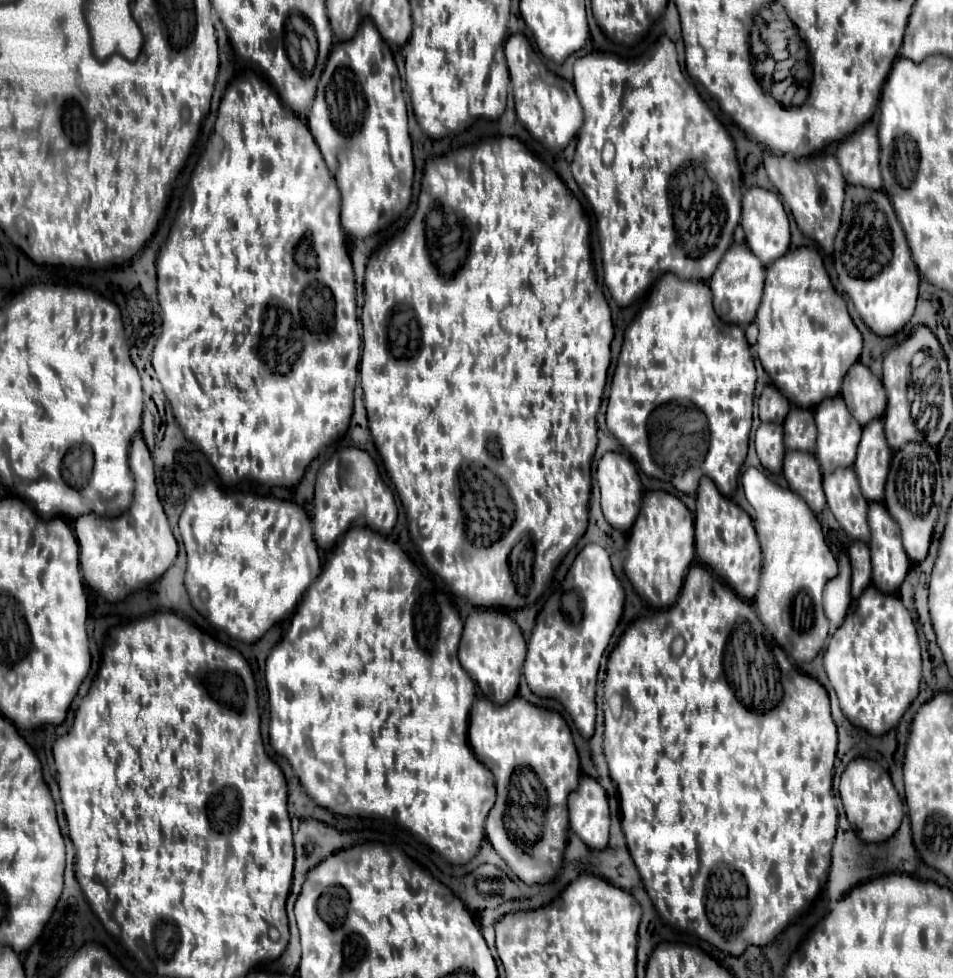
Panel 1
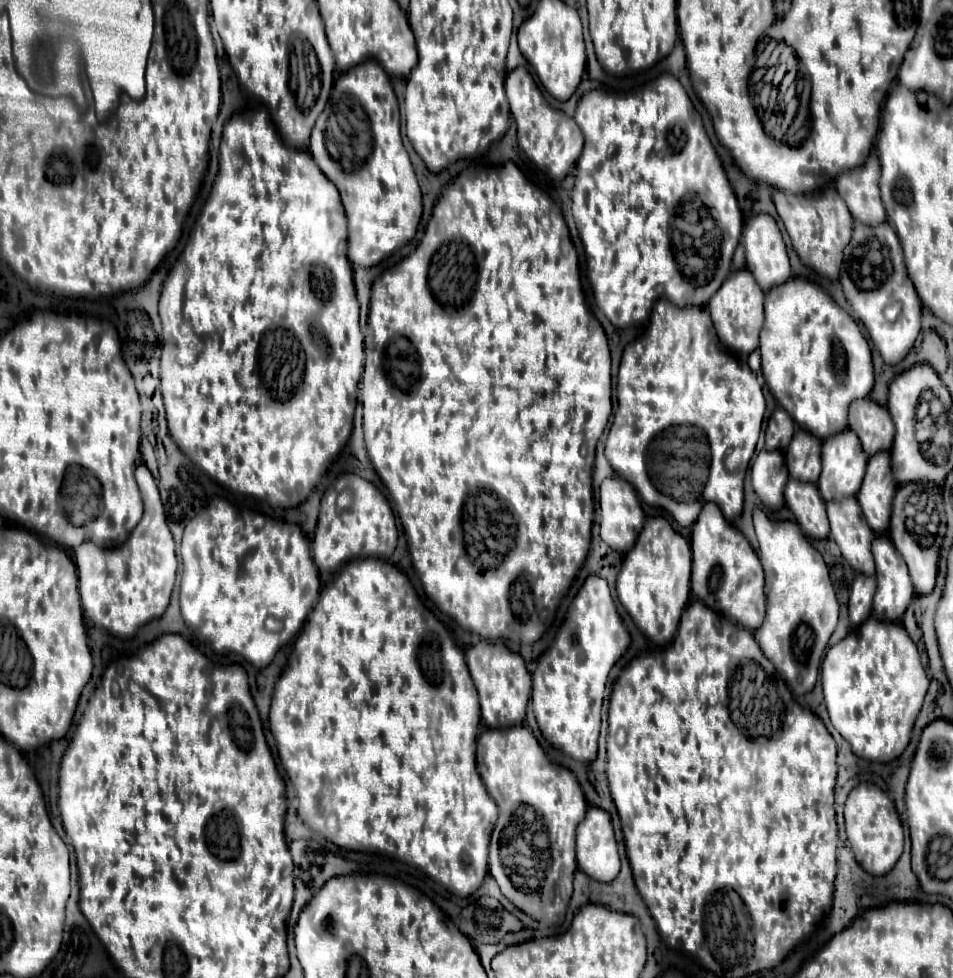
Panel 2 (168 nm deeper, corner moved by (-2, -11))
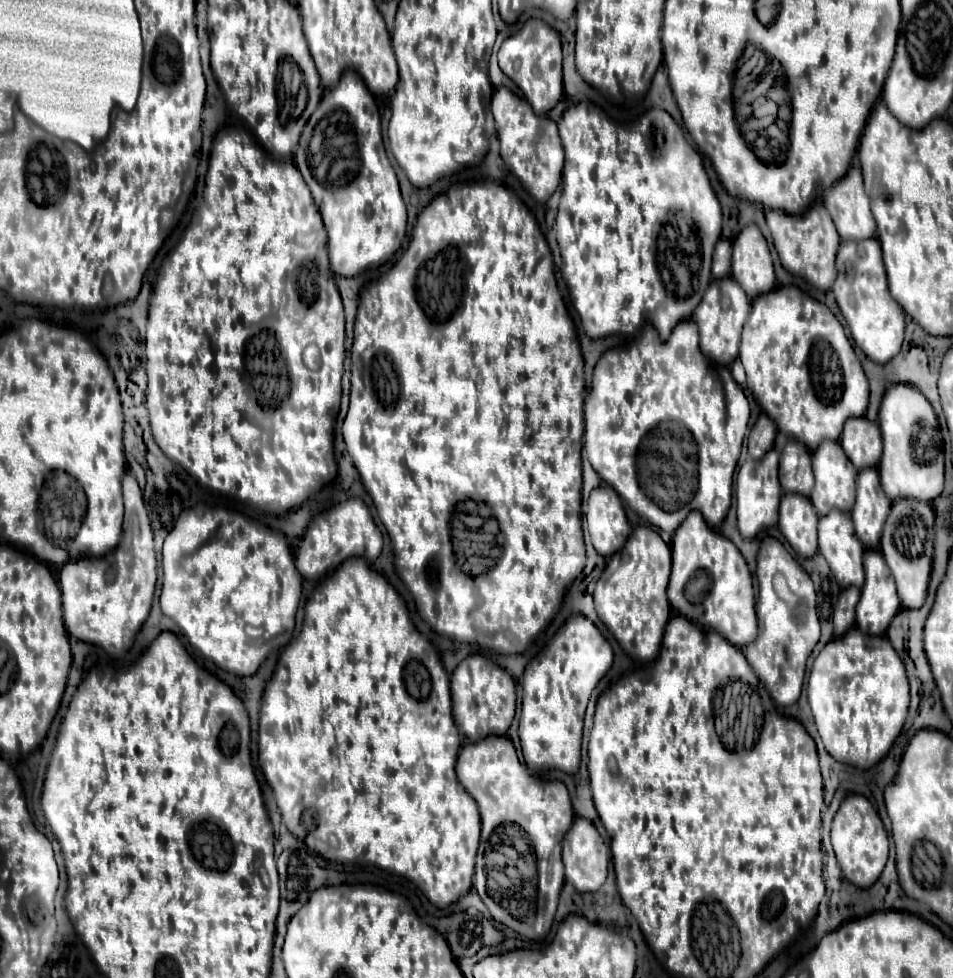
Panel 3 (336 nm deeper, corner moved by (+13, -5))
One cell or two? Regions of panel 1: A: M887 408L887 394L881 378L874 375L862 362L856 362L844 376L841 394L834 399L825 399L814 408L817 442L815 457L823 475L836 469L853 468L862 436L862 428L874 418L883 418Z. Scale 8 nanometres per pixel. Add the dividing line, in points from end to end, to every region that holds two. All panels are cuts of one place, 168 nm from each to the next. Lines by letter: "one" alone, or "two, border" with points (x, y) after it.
A: two, border (841, 395), (846, 408), (862, 427)

